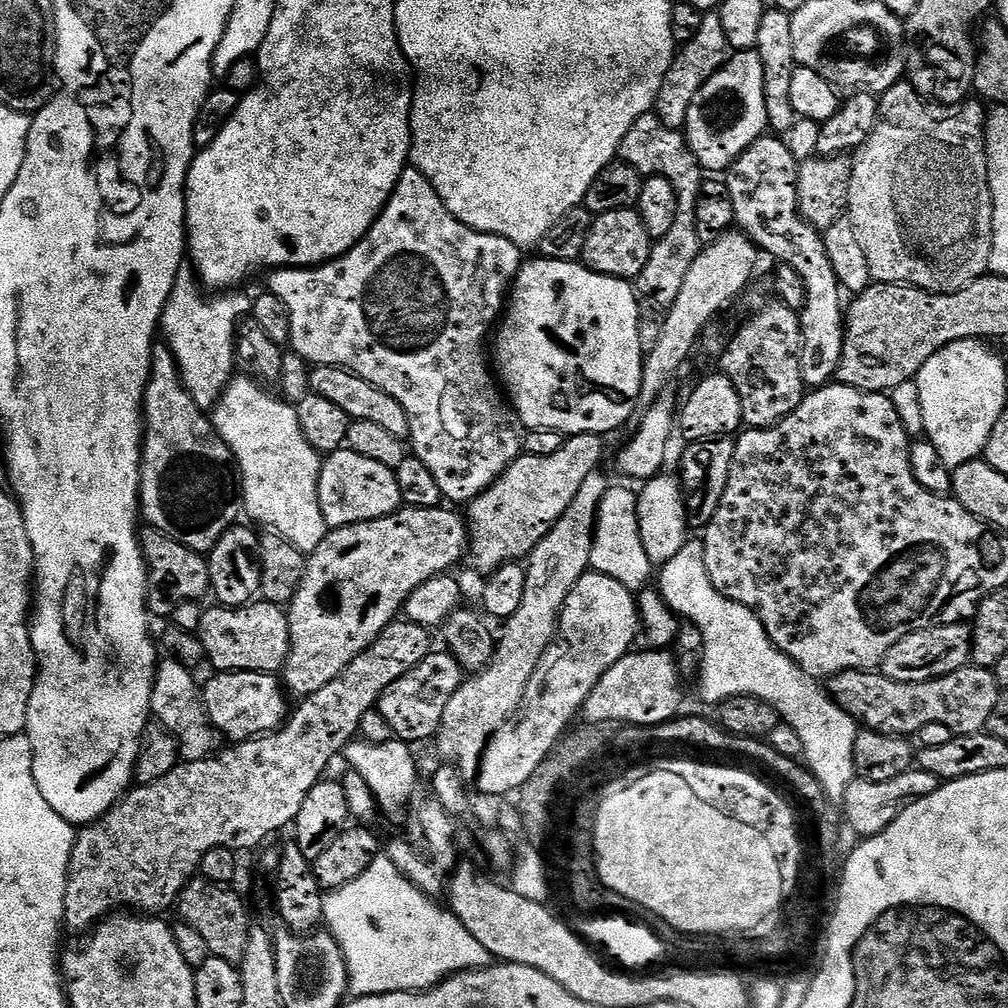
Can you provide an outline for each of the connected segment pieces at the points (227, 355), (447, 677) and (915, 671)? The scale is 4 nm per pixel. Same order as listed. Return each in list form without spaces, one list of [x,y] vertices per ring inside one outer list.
[[[185,262],[178,270],[178,278],[174,278],[174,290],[170,290],[170,298],[166,298],[166,306],[162,310],[158,332],[163,343],[167,344],[169,350],[174,354],[180,377],[190,398],[194,398],[194,402],[202,409],[215,408],[216,403],[220,400],[220,395],[228,389],[228,384],[234,379],[234,373],[238,368],[236,329],[251,313],[252,301],[253,297],[247,296],[244,290],[224,290],[219,294],[209,294],[201,284],[196,269],[188,262]]]
[[[433,650],[414,670],[402,674],[398,682],[390,682],[380,695],[378,711],[386,722],[390,722],[393,737],[409,746],[416,746],[419,740],[431,741],[440,730],[442,714],[446,714],[446,702],[464,683],[466,673],[452,653],[447,650]]]
[[[967,623],[943,624],[933,628],[914,630],[906,634],[906,638],[898,638],[890,650],[886,650],[879,671],[894,682],[930,682],[934,678],[942,678],[946,674],[954,674],[954,670],[969,667],[972,659],[972,629]]]

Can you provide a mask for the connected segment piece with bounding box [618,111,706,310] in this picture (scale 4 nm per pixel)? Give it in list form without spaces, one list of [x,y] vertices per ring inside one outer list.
[[[655,111],[642,114],[642,118],[638,118],[634,126],[630,126],[626,138],[622,138],[618,156],[623,163],[634,166],[634,170],[638,170],[645,178],[649,176],[666,178],[678,194],[678,219],[674,221],[670,234],[666,234],[664,240],[653,243],[650,262],[646,262],[642,274],[638,274],[634,281],[637,293],[645,301],[648,299],[649,305],[667,310],[681,293],[682,282],[686,282],[686,274],[689,273],[690,266],[694,266],[694,258],[698,258],[702,247],[696,229],[696,207],[706,172],[690,150],[683,131],[665,126],[657,118]]]

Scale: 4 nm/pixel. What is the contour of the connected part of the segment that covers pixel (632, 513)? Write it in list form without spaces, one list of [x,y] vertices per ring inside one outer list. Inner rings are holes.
[[[609,487],[607,494],[602,498],[600,503],[600,512],[596,515],[596,537],[594,538],[594,546],[592,547],[591,571],[601,572],[610,578],[614,578],[614,582],[622,582],[622,586],[629,588],[633,594],[639,593],[641,590],[649,587],[648,579],[653,579],[654,567],[647,560],[646,552],[643,550],[642,536],[639,534],[639,518],[636,509],[637,493],[631,492],[628,488]]]

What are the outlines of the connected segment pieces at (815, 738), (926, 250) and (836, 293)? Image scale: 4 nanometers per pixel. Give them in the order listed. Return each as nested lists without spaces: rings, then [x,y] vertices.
[[[689,539],[682,546],[670,562],[659,569],[658,591],[665,602],[672,607],[673,612],[679,614],[685,621],[694,626],[702,634],[704,643],[704,659],[700,665],[698,679],[700,679],[700,696],[706,703],[719,706],[723,700],[729,700],[735,696],[753,696],[762,698],[762,702],[770,702],[774,710],[779,714],[781,721],[794,726],[798,738],[802,738],[804,754],[803,763],[818,778],[822,790],[833,802],[843,801],[846,790],[857,779],[856,767],[854,766],[854,738],[858,731],[856,720],[846,710],[842,710],[834,703],[831,696],[823,687],[820,688],[813,677],[806,675],[802,669],[794,663],[786,654],[782,654],[770,642],[762,622],[746,606],[726,598],[718,590],[714,590],[714,582],[710,582],[710,574],[706,574],[706,558],[704,557],[704,545],[699,539]]]
[[[911,83],[895,84],[888,92],[883,93],[882,104],[885,109],[896,107],[892,116],[896,120],[904,119],[908,124],[881,123],[870,134],[870,138],[861,148],[857,148],[852,160],[852,177],[850,178],[850,198],[846,209],[847,219],[851,220],[854,230],[858,234],[858,242],[862,242],[862,250],[866,250],[866,262],[870,262],[870,274],[878,284],[909,284],[927,292],[938,294],[954,294],[970,282],[989,275],[988,263],[992,249],[992,235],[994,234],[994,202],[990,194],[990,178],[988,177],[988,155],[984,149],[986,137],[982,127],[982,116],[976,112],[968,112],[965,116],[944,116],[936,120],[932,112],[924,109],[925,101],[918,98],[918,93]]]
[[[765,134],[760,139],[750,145],[742,155],[737,158],[733,164],[726,170],[726,183],[728,186],[728,193],[730,194],[730,202],[734,206],[734,218],[736,219],[735,227],[743,232],[745,236],[752,239],[753,244],[761,253],[769,252],[773,256],[773,261],[785,264],[786,266],[794,266],[794,270],[798,270],[798,275],[802,278],[802,286],[806,286],[806,302],[804,308],[799,312],[800,318],[800,343],[802,345],[800,350],[800,369],[802,370],[802,378],[804,379],[804,387],[808,390],[815,390],[817,388],[825,388],[827,384],[833,383],[836,378],[836,371],[842,362],[842,346],[844,345],[844,317],[846,315],[845,301],[840,301],[842,297],[842,289],[838,282],[838,274],[834,274],[834,266],[830,266],[830,258],[826,258],[826,246],[824,245],[824,237],[821,229],[810,226],[810,222],[804,220],[804,215],[800,213],[798,206],[798,174],[800,173],[800,165],[798,163],[798,156],[795,156],[786,145],[783,144],[783,139],[777,138],[772,134]]]

